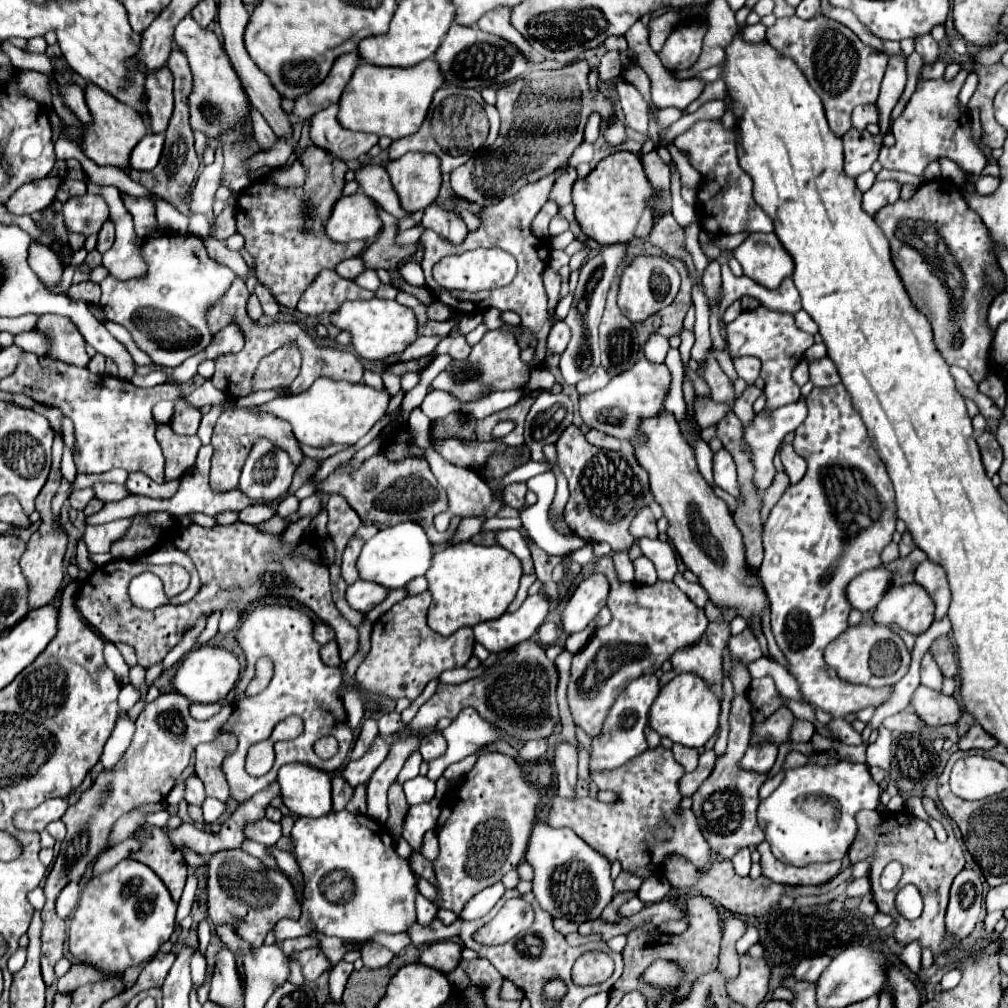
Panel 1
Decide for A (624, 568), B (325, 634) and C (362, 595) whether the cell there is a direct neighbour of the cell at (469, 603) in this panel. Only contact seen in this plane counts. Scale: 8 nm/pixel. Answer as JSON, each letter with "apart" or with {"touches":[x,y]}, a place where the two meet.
{"A":"apart","B":"apart","C":"apart"}

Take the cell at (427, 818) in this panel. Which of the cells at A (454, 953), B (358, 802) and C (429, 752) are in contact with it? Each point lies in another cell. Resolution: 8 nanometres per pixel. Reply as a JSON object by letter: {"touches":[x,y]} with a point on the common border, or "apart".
{"A":"apart","B":"apart","C":"apart"}

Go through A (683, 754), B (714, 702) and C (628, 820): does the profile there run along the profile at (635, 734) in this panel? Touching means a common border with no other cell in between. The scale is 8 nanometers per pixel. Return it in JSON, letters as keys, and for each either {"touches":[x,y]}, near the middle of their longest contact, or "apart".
{"A":"apart","B":{"touches":[651,704]},"C":{"touches":[635,756]}}

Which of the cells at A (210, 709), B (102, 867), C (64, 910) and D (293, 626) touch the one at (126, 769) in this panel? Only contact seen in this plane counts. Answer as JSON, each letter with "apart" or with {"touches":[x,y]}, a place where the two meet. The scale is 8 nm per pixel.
{"A":{"touches":[197,718]},"B":{"touches":[98,855]},"C":{"touches":[56,899]},"D":{"touches":[229,718]}}

